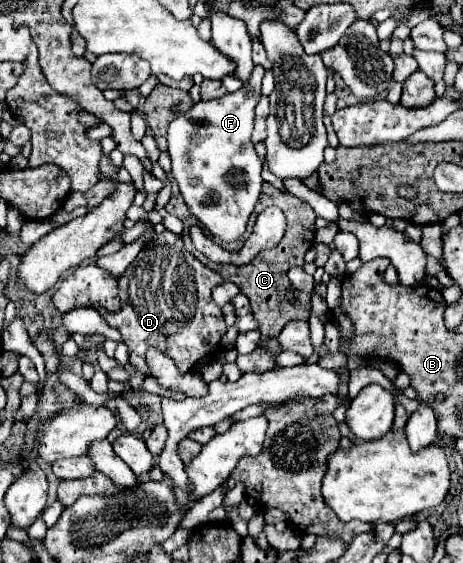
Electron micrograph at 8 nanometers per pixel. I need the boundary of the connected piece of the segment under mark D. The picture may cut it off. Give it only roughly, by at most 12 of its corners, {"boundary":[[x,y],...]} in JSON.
{"boundary":[[165,230],[95,310],[147,374],[149,346],[181,372],[221,350],[223,278]]}

